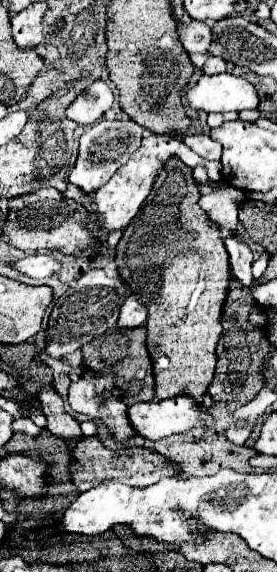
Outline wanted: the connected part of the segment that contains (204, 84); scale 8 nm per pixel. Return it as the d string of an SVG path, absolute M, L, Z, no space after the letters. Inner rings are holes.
M229 72L217 76L203 74L187 92L187 98L191 108L205 112L241 112L259 108L259 96L253 84Z

